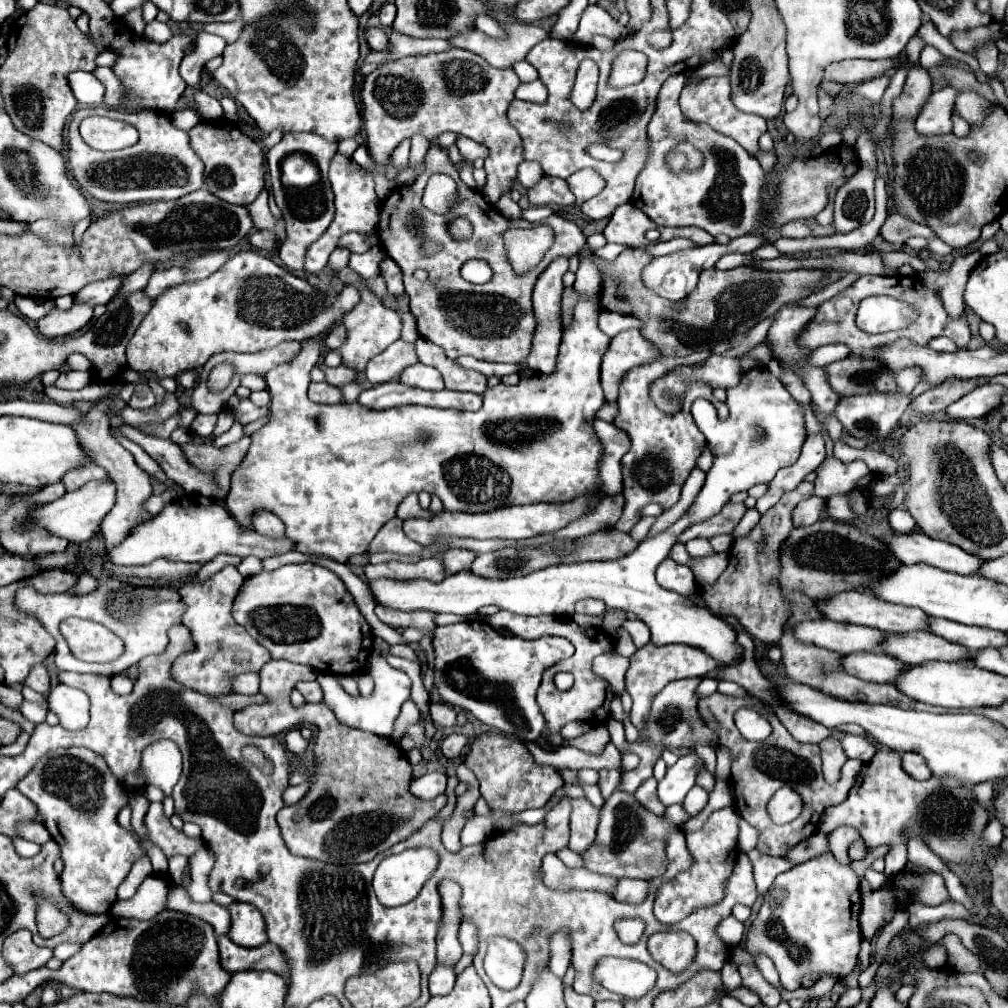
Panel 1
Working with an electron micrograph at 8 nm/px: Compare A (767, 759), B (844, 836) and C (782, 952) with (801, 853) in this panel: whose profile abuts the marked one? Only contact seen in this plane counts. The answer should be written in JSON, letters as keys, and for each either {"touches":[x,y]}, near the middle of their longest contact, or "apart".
{"A":{"touches":[793,847]},"B":{"touches":[828,842]},"C":{"touches":[812,857]}}

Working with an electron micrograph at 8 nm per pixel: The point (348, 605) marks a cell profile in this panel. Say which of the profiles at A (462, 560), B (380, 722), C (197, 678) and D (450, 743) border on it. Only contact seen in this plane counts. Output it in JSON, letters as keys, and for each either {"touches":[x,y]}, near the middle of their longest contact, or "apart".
{"A":"apart","B":{"touches":[327,673]},"C":{"touches":[243,626]},"D":"apart"}

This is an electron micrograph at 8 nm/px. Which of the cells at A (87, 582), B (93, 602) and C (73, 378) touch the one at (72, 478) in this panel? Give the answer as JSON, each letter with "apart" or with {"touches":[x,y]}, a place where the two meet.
{"A":"apart","B":"apart","C":"apart"}

